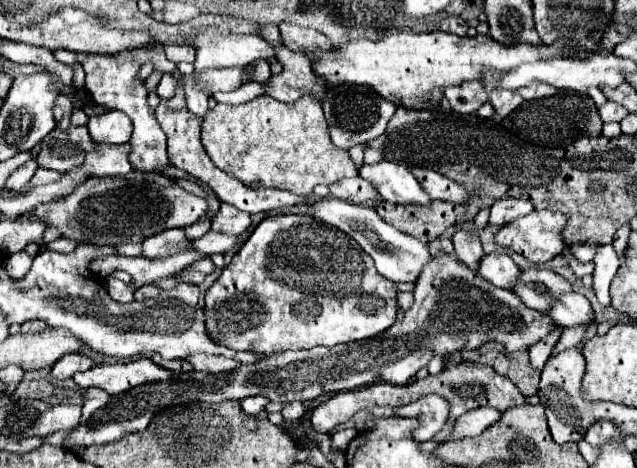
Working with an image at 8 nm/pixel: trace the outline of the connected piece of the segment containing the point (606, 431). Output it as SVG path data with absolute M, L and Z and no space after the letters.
M598 421L598 423L594 423L594 425L590 427L590 431L584 435L584 439L586 439L590 445L598 447L598 445L604 445L606 441L610 441L610 439L614 439L614 437L618 437L618 435L620 435L618 429L616 429L610 421Z

